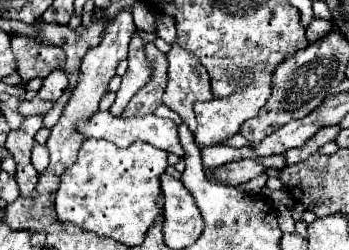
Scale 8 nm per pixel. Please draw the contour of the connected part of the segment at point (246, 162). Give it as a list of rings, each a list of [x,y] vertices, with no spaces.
[[[240,159],[234,163],[226,163],[222,167],[218,167],[212,177],[216,177],[218,181],[230,183],[230,185],[238,185],[238,183],[246,183],[258,175],[262,175],[266,171],[264,165],[260,165],[254,159]]]

